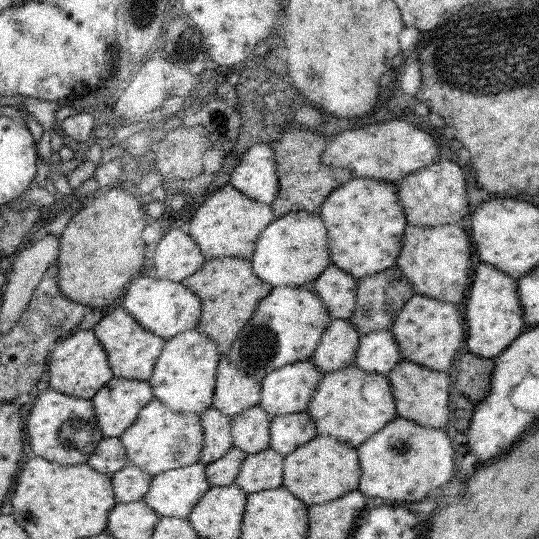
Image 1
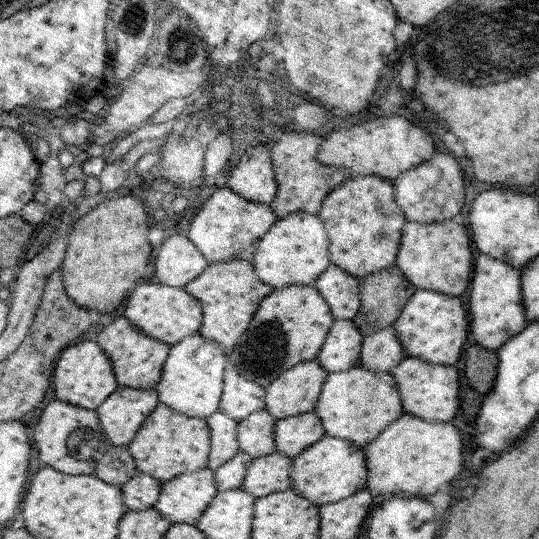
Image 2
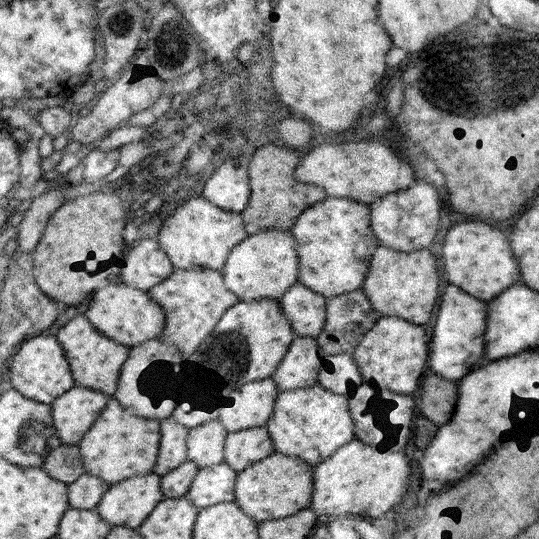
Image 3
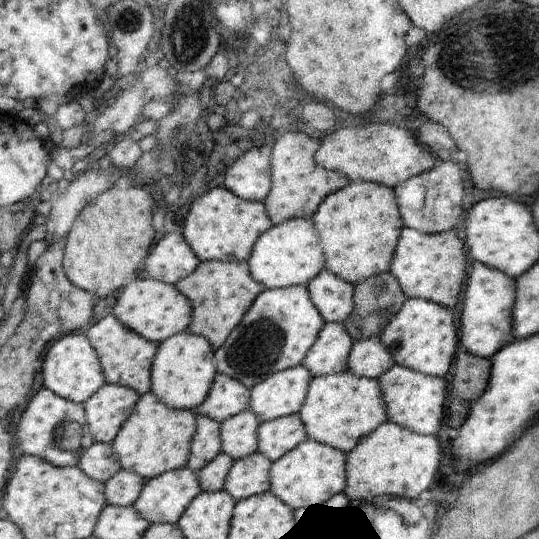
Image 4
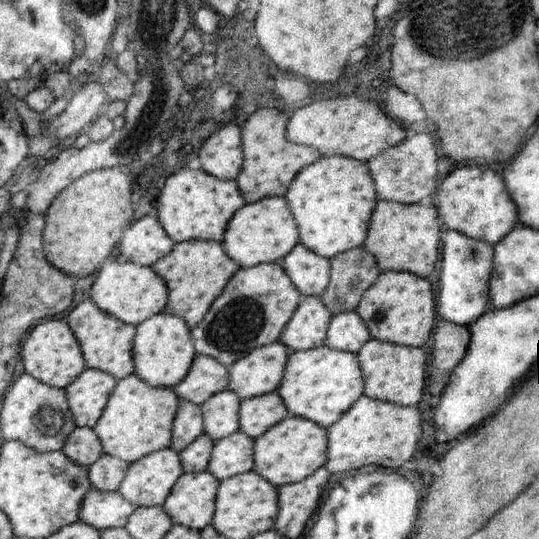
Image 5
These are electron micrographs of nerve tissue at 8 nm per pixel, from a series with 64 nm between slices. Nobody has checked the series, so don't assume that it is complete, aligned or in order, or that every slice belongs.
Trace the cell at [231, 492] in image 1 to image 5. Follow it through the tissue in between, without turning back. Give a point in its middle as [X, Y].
[192, 503]

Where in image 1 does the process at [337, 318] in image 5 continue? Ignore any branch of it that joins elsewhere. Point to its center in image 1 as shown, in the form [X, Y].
[379, 353]

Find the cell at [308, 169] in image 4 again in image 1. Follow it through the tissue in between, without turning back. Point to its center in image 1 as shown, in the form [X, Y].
[305, 181]

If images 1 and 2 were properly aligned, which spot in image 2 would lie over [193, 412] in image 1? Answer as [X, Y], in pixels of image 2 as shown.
[202, 416]

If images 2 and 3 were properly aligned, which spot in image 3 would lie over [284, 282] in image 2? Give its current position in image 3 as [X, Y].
[251, 295]

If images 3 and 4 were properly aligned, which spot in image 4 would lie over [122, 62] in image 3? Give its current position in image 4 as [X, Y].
[139, 56]

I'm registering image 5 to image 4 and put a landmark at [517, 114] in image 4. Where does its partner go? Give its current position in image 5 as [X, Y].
[488, 81]

